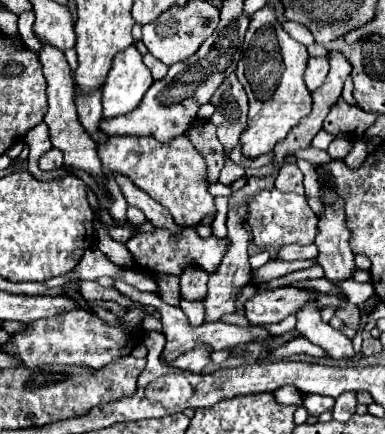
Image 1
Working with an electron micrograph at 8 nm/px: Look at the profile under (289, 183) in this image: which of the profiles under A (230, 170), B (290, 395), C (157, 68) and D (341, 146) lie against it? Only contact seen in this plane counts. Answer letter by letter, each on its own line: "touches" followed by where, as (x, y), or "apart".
A: apart
B: apart
C: apart
D: apart

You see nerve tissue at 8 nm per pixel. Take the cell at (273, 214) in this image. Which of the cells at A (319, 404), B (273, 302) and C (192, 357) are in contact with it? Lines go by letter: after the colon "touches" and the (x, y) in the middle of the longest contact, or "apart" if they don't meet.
A: apart
B: apart
C: apart

